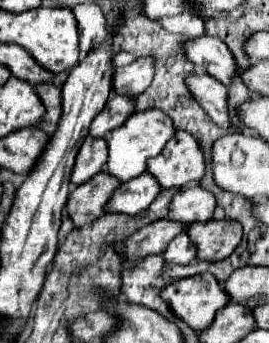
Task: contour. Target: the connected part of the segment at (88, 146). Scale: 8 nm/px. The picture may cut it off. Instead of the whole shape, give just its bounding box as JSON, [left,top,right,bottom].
[72,135,108,185]

